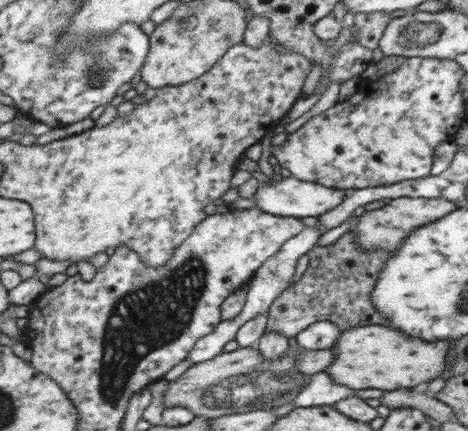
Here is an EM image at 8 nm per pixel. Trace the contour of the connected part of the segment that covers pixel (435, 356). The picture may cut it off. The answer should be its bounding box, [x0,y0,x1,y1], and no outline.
[323,327,447,389]

